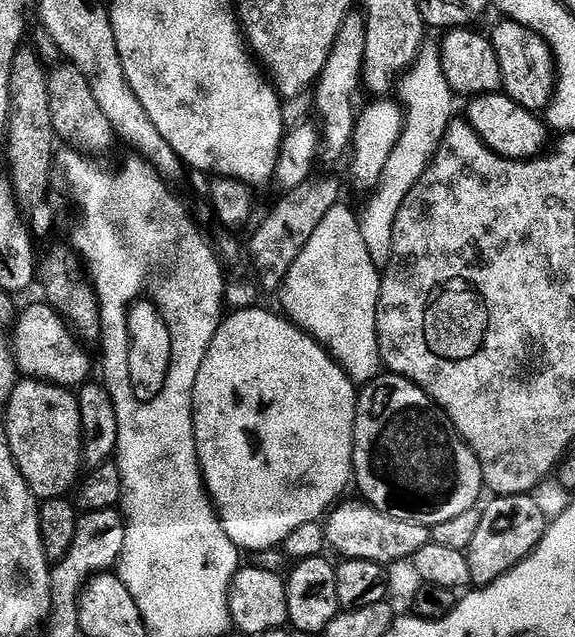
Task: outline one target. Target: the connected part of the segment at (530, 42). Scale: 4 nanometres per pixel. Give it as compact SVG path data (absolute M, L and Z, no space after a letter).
M504 19L493 33L490 40L498 55L502 71L502 89L514 103L526 107L531 113L539 114L547 110L556 91L556 61L550 47L535 33L518 23Z

